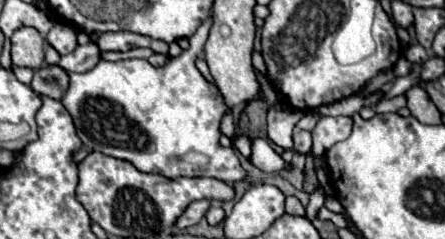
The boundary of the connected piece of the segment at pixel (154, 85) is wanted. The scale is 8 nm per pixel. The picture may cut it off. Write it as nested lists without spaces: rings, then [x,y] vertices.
[[[210,16],[191,37],[191,47],[179,57],[167,59],[163,67],[153,67],[145,59],[119,59],[101,61],[93,71],[71,73],[69,91],[61,99],[63,107],[73,117],[77,135],[83,145],[91,151],[129,161],[143,173],[159,173],[167,179],[175,177],[213,177],[225,183],[235,183],[245,177],[243,167],[231,147],[221,147],[221,119],[231,109],[223,101],[221,93],[213,83],[209,83],[201,71],[195,67],[195,57],[201,55],[205,39],[213,23]]]

